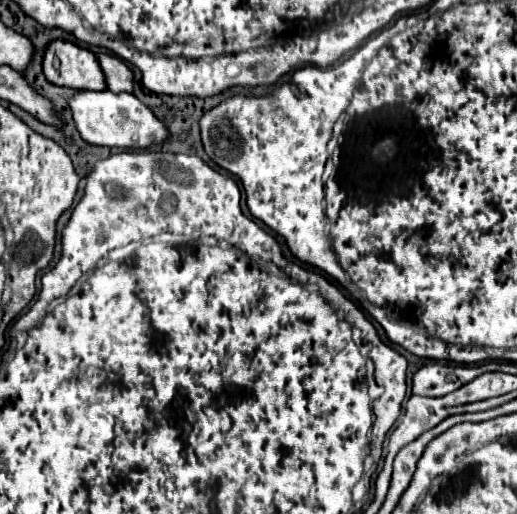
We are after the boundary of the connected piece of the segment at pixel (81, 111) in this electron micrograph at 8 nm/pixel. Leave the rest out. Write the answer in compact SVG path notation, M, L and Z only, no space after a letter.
M82 90L82 92L76 92L68 100L68 104L72 108L74 122L76 122L80 136L90 144L144 150L144 148L162 144L170 138L170 132L164 126L164 122L160 122L152 114L152 110L146 104L142 104L134 94L128 94L128 92L114 94L110 90L104 90L104 92Z

